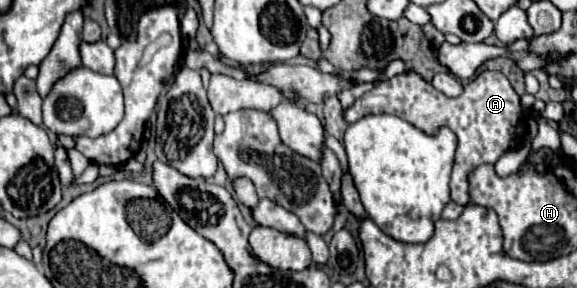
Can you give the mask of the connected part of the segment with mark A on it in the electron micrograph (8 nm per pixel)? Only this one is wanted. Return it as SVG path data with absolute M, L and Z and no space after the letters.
M406 70L394 78L378 84L364 96L360 96L354 102L354 106L344 112L344 118L348 120L348 124L352 124L352 122L360 120L362 116L382 114L382 112L400 116L430 136L438 134L438 130L442 126L450 128L456 134L458 148L456 148L456 162L454 162L454 170L452 170L450 190L452 190L452 202L456 202L460 206L470 204L470 190L468 190L470 188L470 182L468 182L470 172L482 164L494 164L502 154L516 150L520 146L520 142L524 138L528 138L526 118L536 120L536 114L524 112L524 108L520 104L520 96L510 86L508 78L504 74L492 72L492 70L480 72L464 88L464 92L456 98L444 96L430 82L426 82L418 72Z

